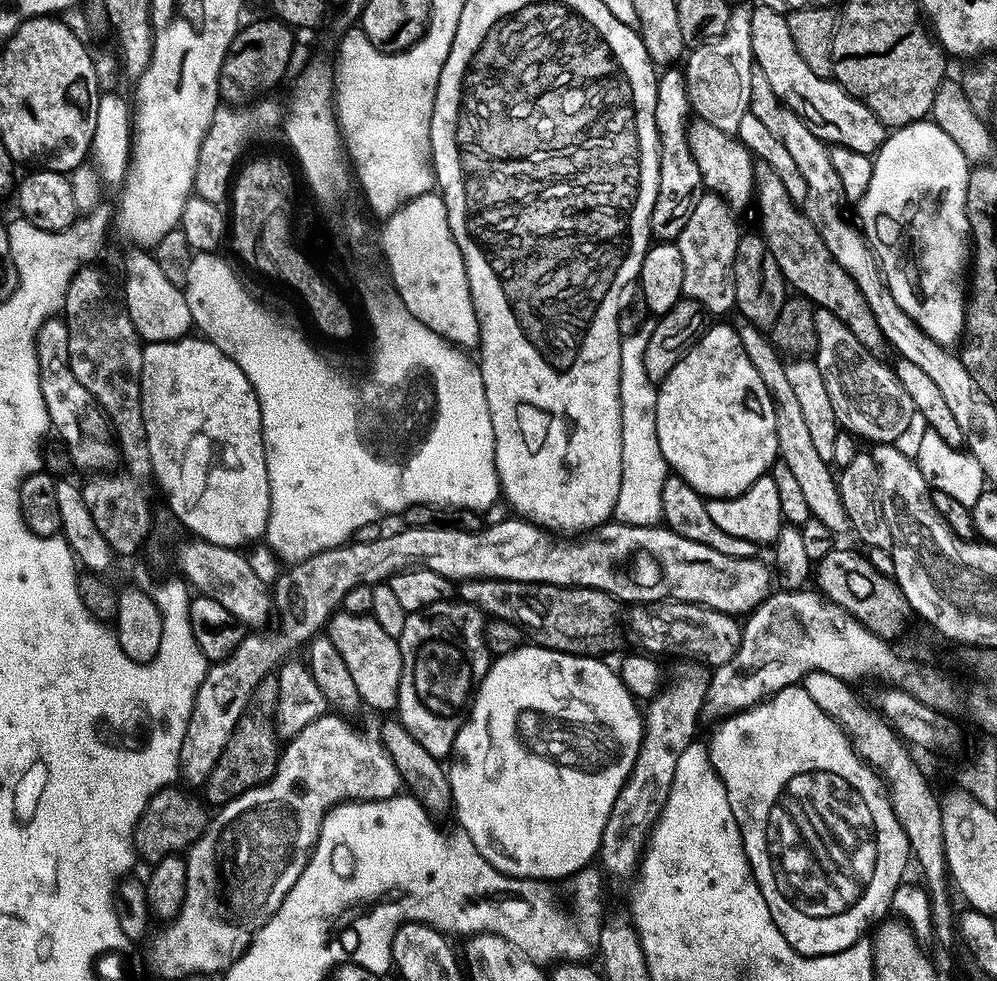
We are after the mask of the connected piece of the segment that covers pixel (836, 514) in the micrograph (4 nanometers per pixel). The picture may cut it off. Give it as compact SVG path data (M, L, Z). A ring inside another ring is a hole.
M740 322L740 324L737 323L735 325L735 329L742 338L742 350L746 350L746 358L750 358L750 363L754 365L754 370L758 370L758 378L762 378L762 382L766 382L768 393L772 395L772 405L776 408L778 456L782 463L790 466L794 479L798 481L806 502L810 505L812 519L830 526L833 534L848 532L850 528L849 520L847 512L843 508L837 477L834 475L829 461L824 460L822 454L818 454L814 441L810 439L802 409L800 409L797 398L790 387L790 381L786 378L785 361L783 359L780 360L782 358L781 353L771 339L761 329L754 327L753 324Z

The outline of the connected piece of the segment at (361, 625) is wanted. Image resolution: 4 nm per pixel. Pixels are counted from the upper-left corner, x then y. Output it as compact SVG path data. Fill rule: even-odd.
M343 610L332 613L326 625L326 634L330 642L342 654L354 682L358 685L358 694L365 705L377 708L380 712L393 711L398 702L398 690L402 678L402 654L399 639L391 637L382 630L382 626L369 614L350 614Z

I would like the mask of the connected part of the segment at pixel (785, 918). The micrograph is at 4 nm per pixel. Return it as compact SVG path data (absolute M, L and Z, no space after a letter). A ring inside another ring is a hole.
M788 684L781 692L775 692L755 708L737 712L735 716L721 719L717 724L720 725L717 726L712 741L707 741L706 747L712 765L726 786L726 798L730 798L730 810L734 814L734 822L738 822L745 854L752 867L752 876L760 887L762 898L766 898L766 906L770 906L770 914L778 930L800 956L838 954L854 946L854 942L858 942L867 933L864 931L868 927L871 929L879 925L889 915L888 907L900 888L900 879L908 868L908 860L910 864L908 839L892 809L892 801L888 799L888 789L883 779L856 752L848 733L841 728L838 721L826 710L822 710L800 684Z

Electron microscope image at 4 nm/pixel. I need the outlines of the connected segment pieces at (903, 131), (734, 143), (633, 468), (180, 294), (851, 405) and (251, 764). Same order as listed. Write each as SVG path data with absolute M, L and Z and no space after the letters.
M925 118L919 120L917 124L907 124L905 128L895 129L885 139L884 145L874 153L872 161L872 173L870 174L870 186L866 186L866 194L858 201L860 208L859 227L868 239L868 245L876 253L877 260L880 261L880 267L888 281L890 294L894 294L894 300L910 318L916 321L916 325L926 333L927 336L934 338L939 344L952 346L961 339L964 329L964 309L966 307L966 273L970 268L970 229L968 226L968 173L970 163L963 156L957 143L950 138L946 131L940 129L931 119Z
M699 118L688 121L688 145L694 162L698 162L698 174L702 174L704 188L727 201L729 208L739 210L753 203L756 172L754 156L745 144L741 144L735 135L710 126L710 122Z
M649 318L620 341L620 405L622 406L622 486L613 517L617 523L651 527L661 519L661 494L665 478L670 474L661 453L656 433L657 385L646 375L646 342L654 334L656 320Z
M132 250L124 260L124 270L128 274L128 281L124 284L123 307L141 341L153 344L183 340L193 331L192 315L184 297L184 288L166 278L162 266L158 266L151 251Z
M816 308L814 326L817 336L814 359L819 373L822 374L822 380L826 384L826 392L830 397L837 423L845 431L851 432L853 436L870 441L870 444L895 443L898 436L906 430L915 412L910 394L898 381L895 369L891 365L886 366L881 357L876 357L872 351L866 349L866 346L851 333L849 327L830 310Z
M272 674L257 682L248 711L242 714L238 726L234 726L234 734L230 734L230 742L226 742L226 750L222 750L222 758L218 758L214 770L208 775L208 783L203 785L202 792L209 805L229 804L246 790L265 784L276 773L278 740L274 735L274 717L278 702L278 684L277 677Z

